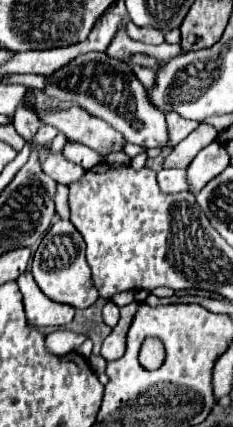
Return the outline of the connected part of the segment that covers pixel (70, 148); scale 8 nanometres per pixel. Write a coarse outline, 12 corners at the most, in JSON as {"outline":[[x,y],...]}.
{"outline":[[68,141],[64,157],[86,171],[100,163],[100,153]]}

